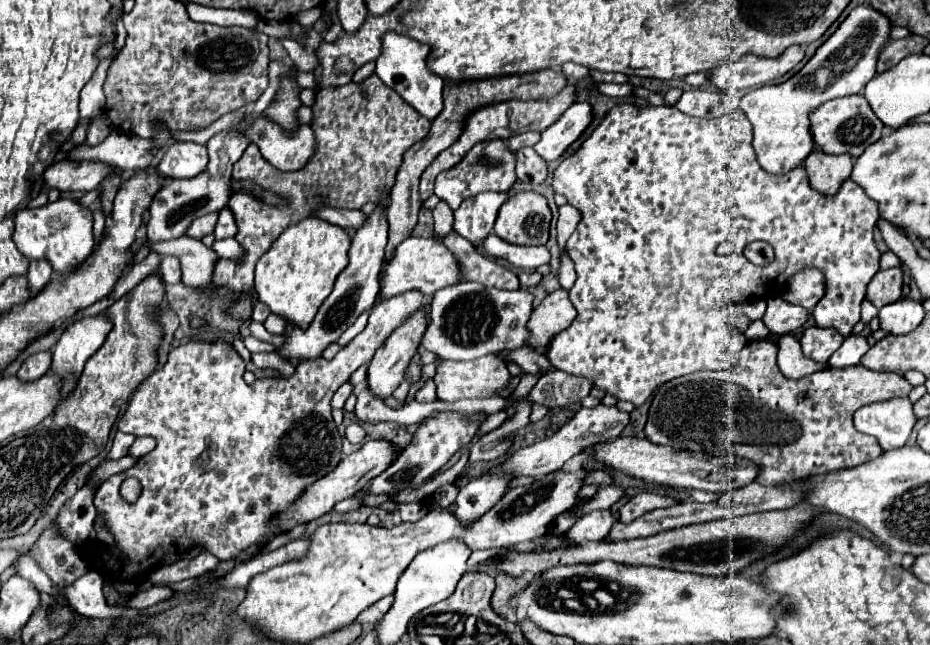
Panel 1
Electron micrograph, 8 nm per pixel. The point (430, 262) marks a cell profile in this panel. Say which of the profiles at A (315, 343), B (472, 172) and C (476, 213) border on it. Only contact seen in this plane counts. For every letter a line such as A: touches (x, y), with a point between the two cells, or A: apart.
A: touches (378, 278)
B: apart
C: apart

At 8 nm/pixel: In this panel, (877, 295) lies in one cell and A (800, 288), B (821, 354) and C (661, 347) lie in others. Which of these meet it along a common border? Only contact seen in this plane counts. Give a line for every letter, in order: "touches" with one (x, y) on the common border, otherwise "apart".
A: apart
B: apart
C: touches (869, 282)

